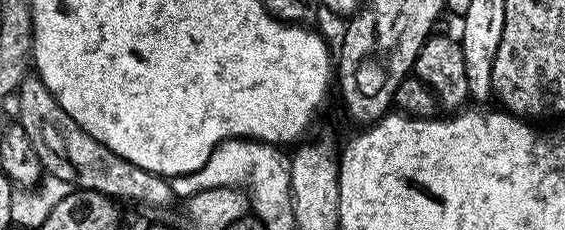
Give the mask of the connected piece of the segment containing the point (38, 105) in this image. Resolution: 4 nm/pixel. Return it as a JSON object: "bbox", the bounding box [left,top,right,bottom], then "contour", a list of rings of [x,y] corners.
{"bbox":[16,76,176,208],"contour":[[[26,76],[16,90],[17,97],[17,124],[22,125],[28,139],[32,139],[32,147],[36,147],[36,155],[40,155],[42,168],[49,176],[64,179],[64,183],[75,190],[88,189],[113,199],[139,201],[142,207],[164,208],[175,204],[176,198],[167,178],[144,171],[144,167],[136,167],[136,163],[128,163],[128,159],[92,139],[92,135],[88,135],[88,131],[84,131],[84,127],[80,127],[80,123],[76,123],[60,103],[56,103],[41,77]]]}

